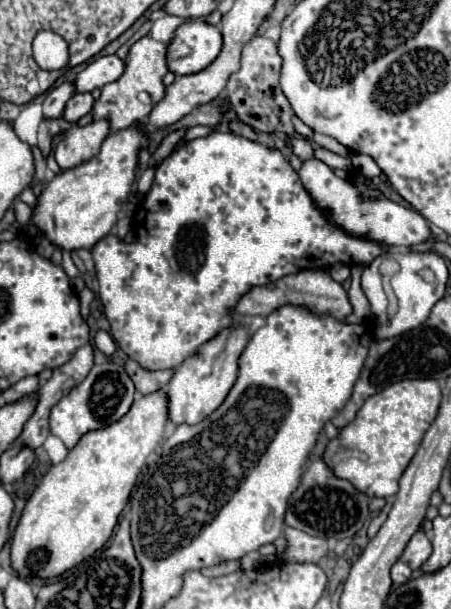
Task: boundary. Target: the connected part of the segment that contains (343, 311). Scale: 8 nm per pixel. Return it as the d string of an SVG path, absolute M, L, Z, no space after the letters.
M310 268L307 270L301 270L299 274L289 274L281 280L277 280L275 284L267 284L267 286L255 286L251 288L251 292L247 292L241 302L237 304L237 308L233 310L235 312L235 318L243 316L236 321L242 321L249 326L249 339L253 336L255 331L266 324L266 318L279 310L281 306L285 304L291 304L291 306L305 306L309 312L315 312L315 314L329 314L333 316L335 320L345 320L351 312L353 312L353 306L349 302L349 296L347 296L347 290L335 282L331 278L330 273L325 270L317 270L313 272Z

